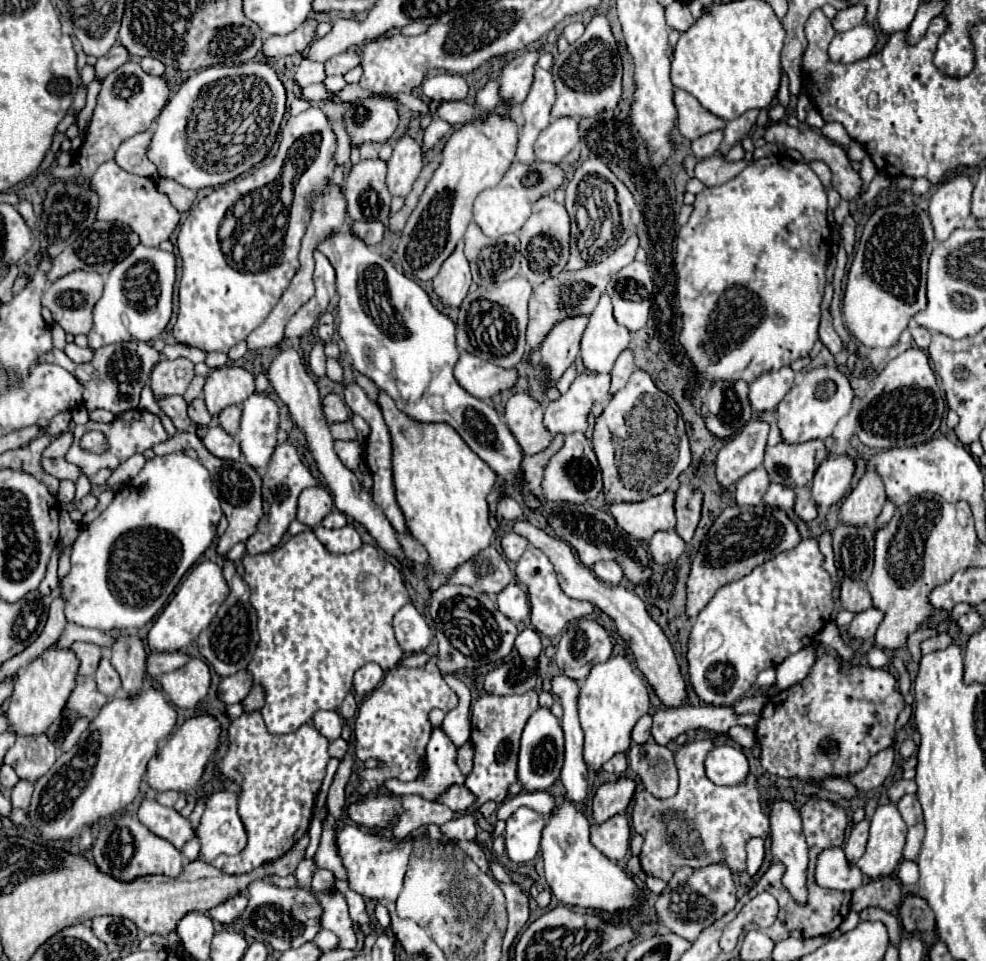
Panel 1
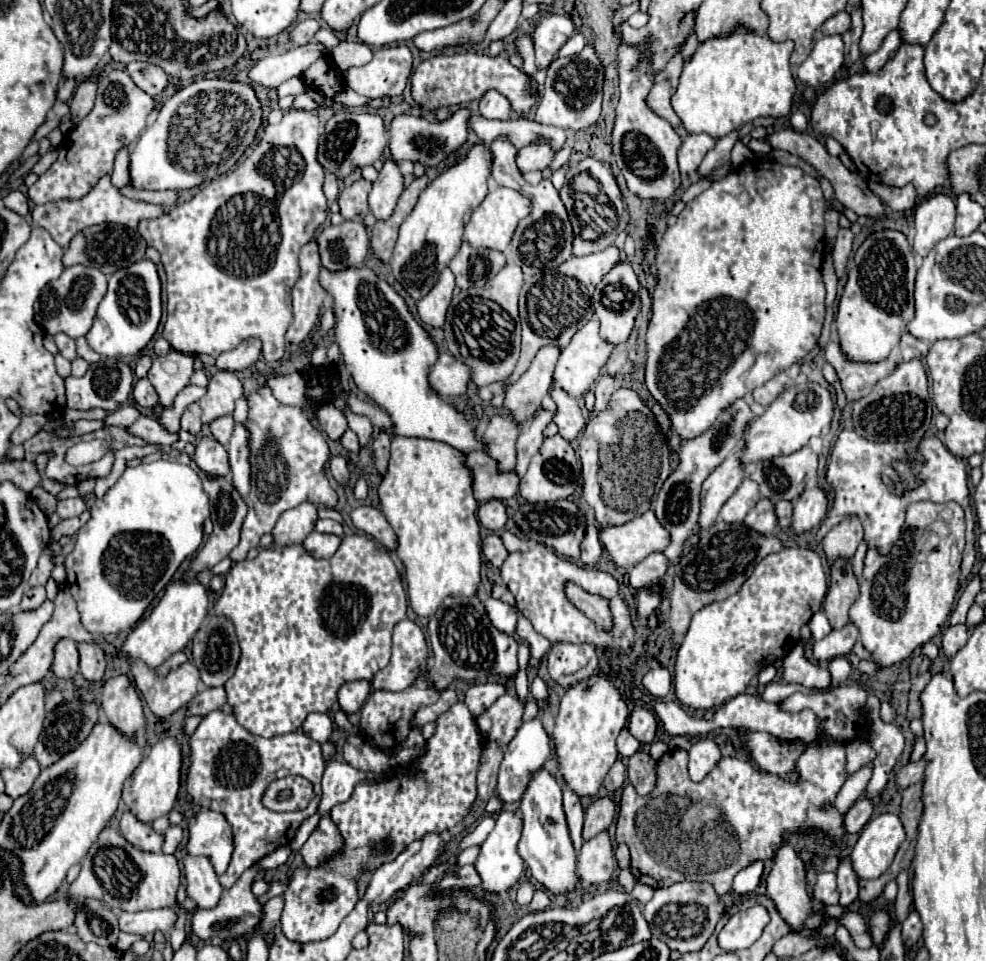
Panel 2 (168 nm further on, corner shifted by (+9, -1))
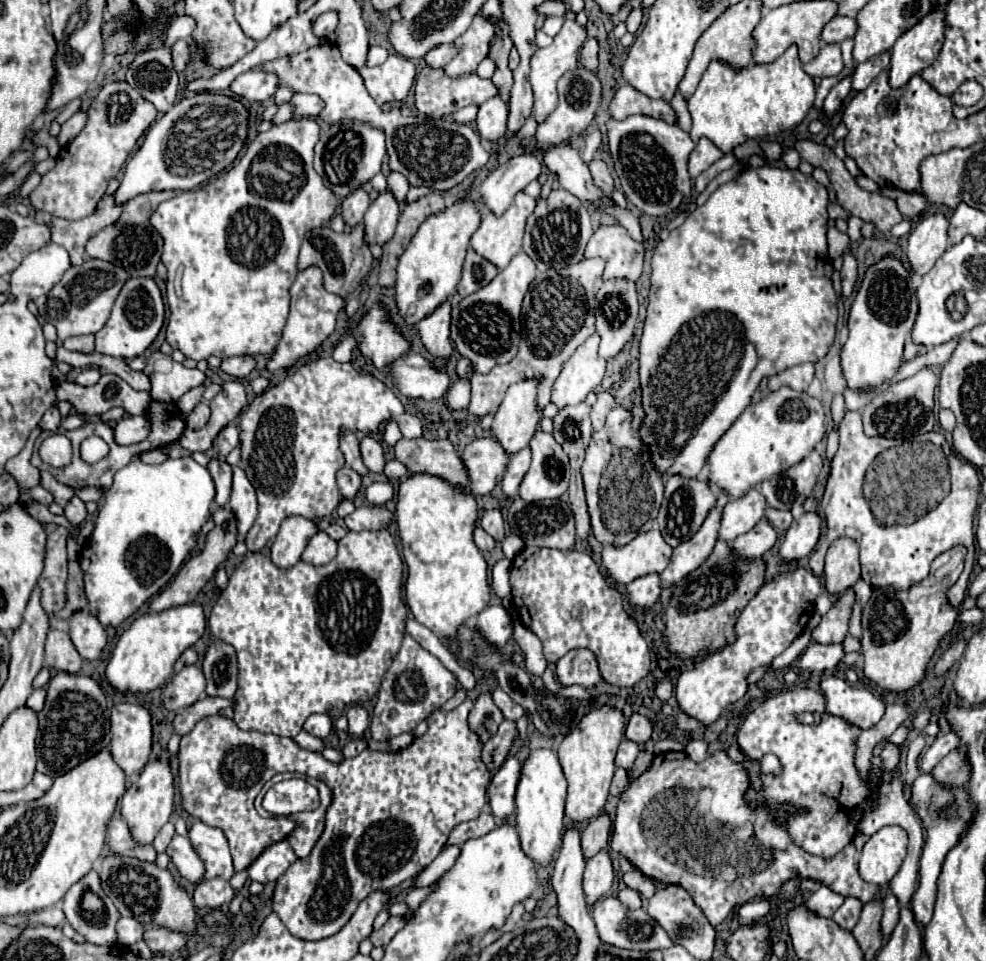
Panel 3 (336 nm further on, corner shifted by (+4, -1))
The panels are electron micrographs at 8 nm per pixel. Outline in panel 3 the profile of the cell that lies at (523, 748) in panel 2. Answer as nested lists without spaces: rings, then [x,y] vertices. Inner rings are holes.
[[[513,752],[499,768],[499,772],[493,776],[487,790],[493,816],[507,818],[515,810],[515,792],[521,776],[521,766],[523,762],[517,758],[517,752]]]

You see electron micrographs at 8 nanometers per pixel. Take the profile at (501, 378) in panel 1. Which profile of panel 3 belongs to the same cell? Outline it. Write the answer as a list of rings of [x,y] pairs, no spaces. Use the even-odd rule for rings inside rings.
[[[407,354],[405,358],[399,358],[389,368],[389,374],[401,394],[423,400],[443,398],[451,382],[447,370],[435,368],[433,358],[421,354]]]

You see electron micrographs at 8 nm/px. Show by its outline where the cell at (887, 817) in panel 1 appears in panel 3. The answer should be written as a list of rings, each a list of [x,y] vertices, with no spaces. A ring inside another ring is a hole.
[[[883,826],[861,850],[859,874],[865,882],[887,884],[907,852],[907,832],[901,826]]]

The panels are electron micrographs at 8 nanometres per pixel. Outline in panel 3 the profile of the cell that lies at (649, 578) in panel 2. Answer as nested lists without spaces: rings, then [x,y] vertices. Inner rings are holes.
[[[645,574],[637,580],[633,580],[627,586],[629,602],[633,606],[641,608],[653,608],[653,604],[659,600],[661,594],[661,576],[659,574]]]

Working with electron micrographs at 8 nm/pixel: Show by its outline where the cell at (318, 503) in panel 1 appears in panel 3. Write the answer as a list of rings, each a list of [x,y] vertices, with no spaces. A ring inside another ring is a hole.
[[[305,516],[285,518],[281,522],[279,534],[275,536],[275,542],[271,546],[273,562],[277,566],[281,566],[281,568],[293,566],[301,558],[309,538],[313,534],[317,534],[317,530],[319,530],[317,524],[313,520],[309,520],[309,518],[305,518]]]

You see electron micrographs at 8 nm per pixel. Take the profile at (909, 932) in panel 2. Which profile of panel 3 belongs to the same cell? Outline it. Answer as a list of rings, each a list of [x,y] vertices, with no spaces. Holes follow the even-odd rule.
[[[921,772],[913,782],[911,802],[913,802],[913,808],[917,810],[919,820],[927,828],[927,840],[925,840],[923,856],[919,862],[921,864],[919,888],[911,900],[915,920],[925,926],[925,924],[929,924],[929,920],[933,916],[933,904],[935,904],[935,892],[937,892],[935,882],[941,872],[941,862],[943,862],[945,854],[953,848],[953,842],[957,842],[957,834],[961,834],[961,830],[965,830],[965,822],[969,822],[969,798],[965,798],[963,788],[943,788],[941,784],[937,784],[931,778],[931,774]]]

